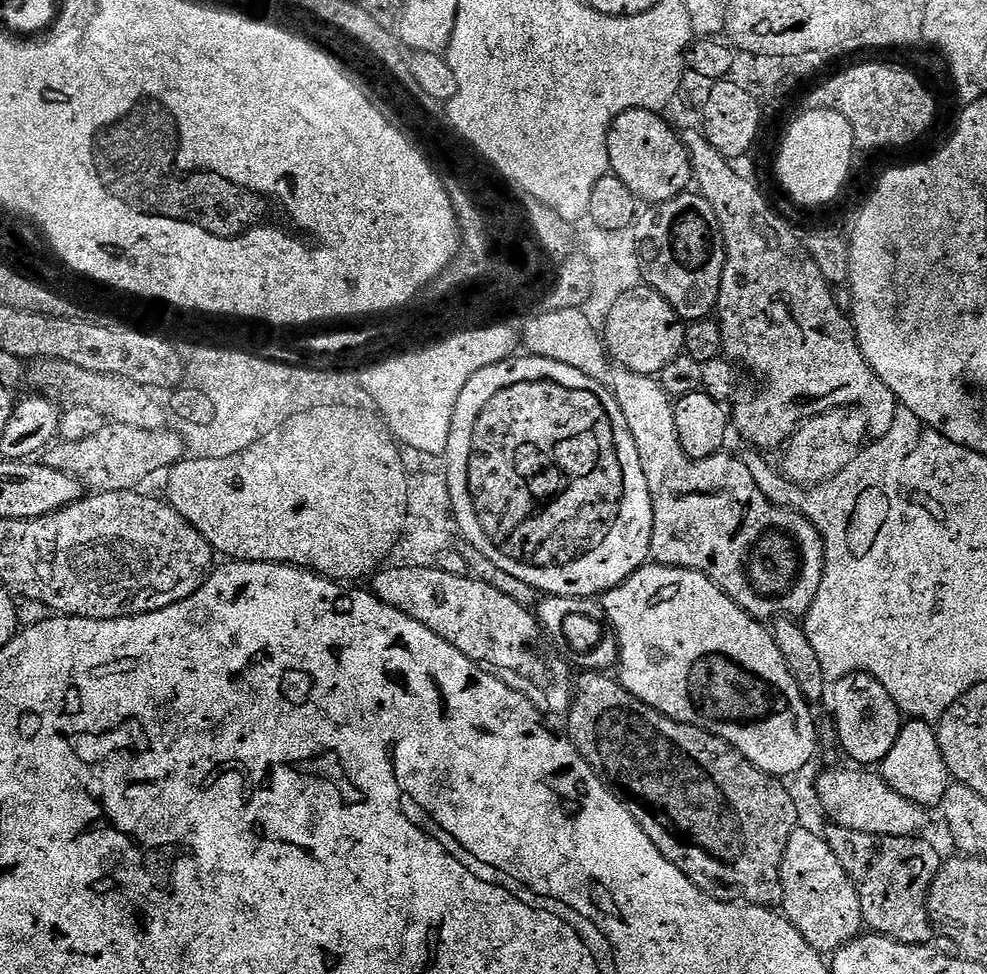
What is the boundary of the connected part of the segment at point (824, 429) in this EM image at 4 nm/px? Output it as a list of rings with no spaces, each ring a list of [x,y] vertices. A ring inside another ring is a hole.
[[[835,408],[803,421],[792,433],[783,449],[784,461],[779,471],[791,482],[801,486],[815,486],[838,475],[852,461],[869,439],[866,414],[860,408]]]

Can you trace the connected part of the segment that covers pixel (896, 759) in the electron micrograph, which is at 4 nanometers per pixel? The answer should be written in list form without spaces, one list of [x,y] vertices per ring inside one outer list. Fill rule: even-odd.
[[[909,719],[901,727],[898,742],[894,742],[890,754],[886,754],[879,765],[878,772],[902,798],[925,806],[939,805],[950,783],[948,767],[936,742],[936,729],[927,720]]]

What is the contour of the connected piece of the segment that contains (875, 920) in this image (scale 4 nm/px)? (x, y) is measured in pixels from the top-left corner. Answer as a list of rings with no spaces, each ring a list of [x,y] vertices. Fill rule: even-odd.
[[[849,828],[822,835],[858,890],[865,925],[875,935],[889,936],[899,944],[927,945],[934,936],[928,921],[928,891],[940,871],[942,856],[924,838],[914,836],[868,836]]]

